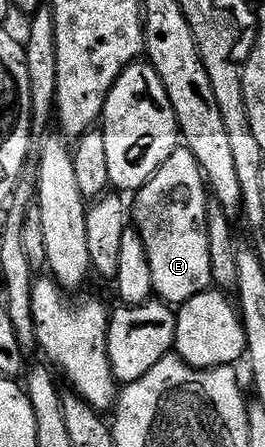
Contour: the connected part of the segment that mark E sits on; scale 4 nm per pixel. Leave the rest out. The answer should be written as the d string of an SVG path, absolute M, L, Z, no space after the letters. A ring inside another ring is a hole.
M184 147L173 149L134 197L137 198L131 201L131 221L147 251L154 294L166 303L180 303L210 288L205 226L207 186L195 155Z

